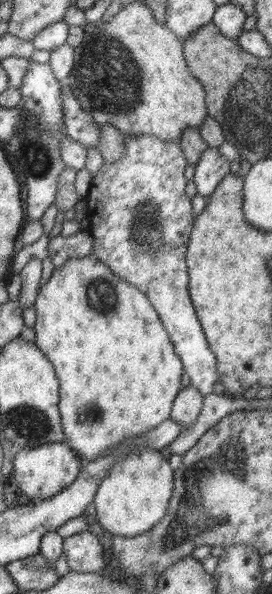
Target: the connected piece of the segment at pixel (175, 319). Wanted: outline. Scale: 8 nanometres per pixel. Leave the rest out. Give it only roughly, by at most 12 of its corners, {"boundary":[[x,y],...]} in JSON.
{"boundary":[[126,135],[85,197],[91,255],[159,313],[204,399],[179,143]]}

